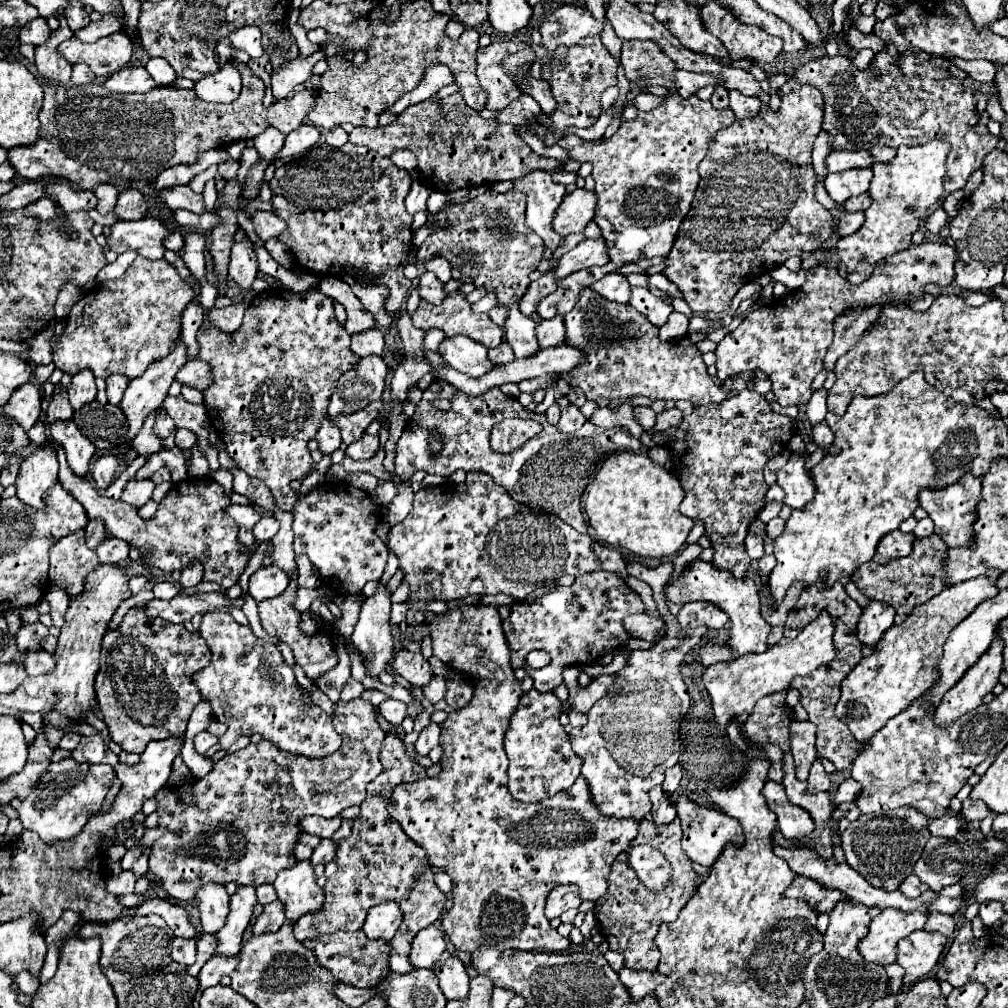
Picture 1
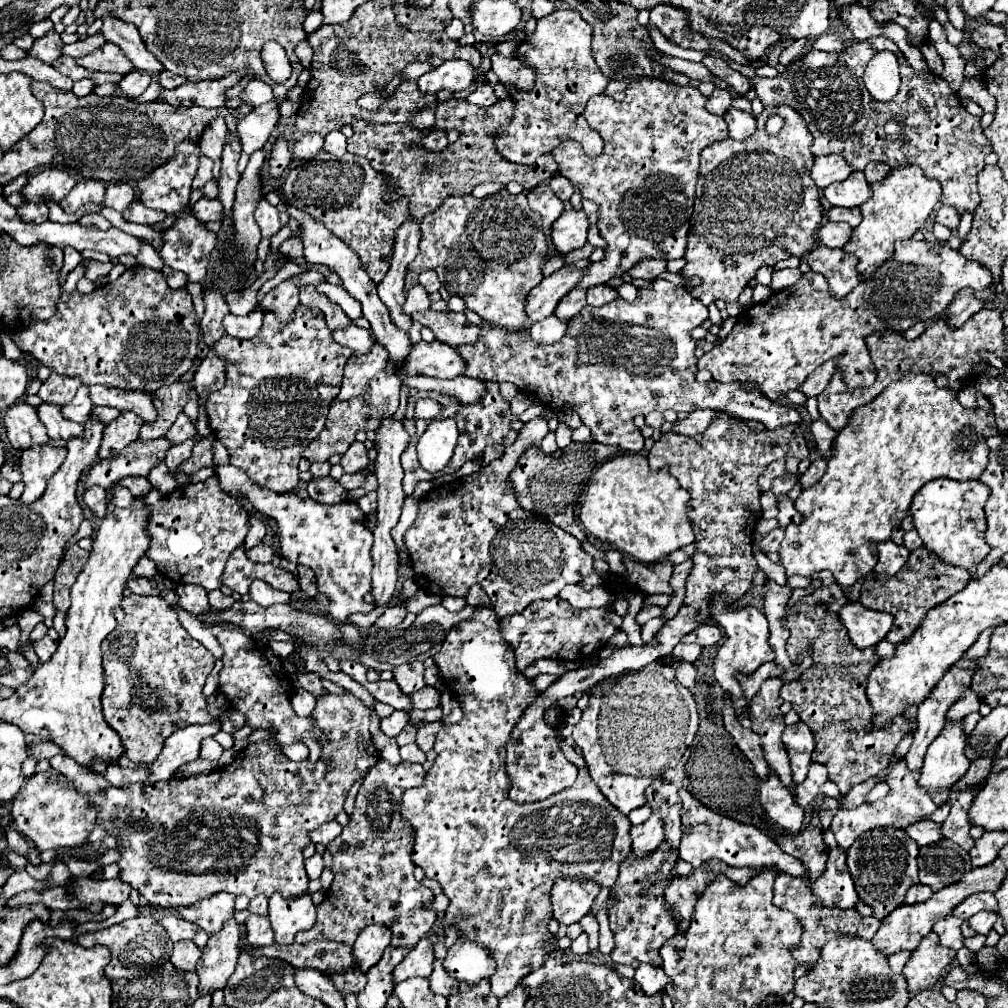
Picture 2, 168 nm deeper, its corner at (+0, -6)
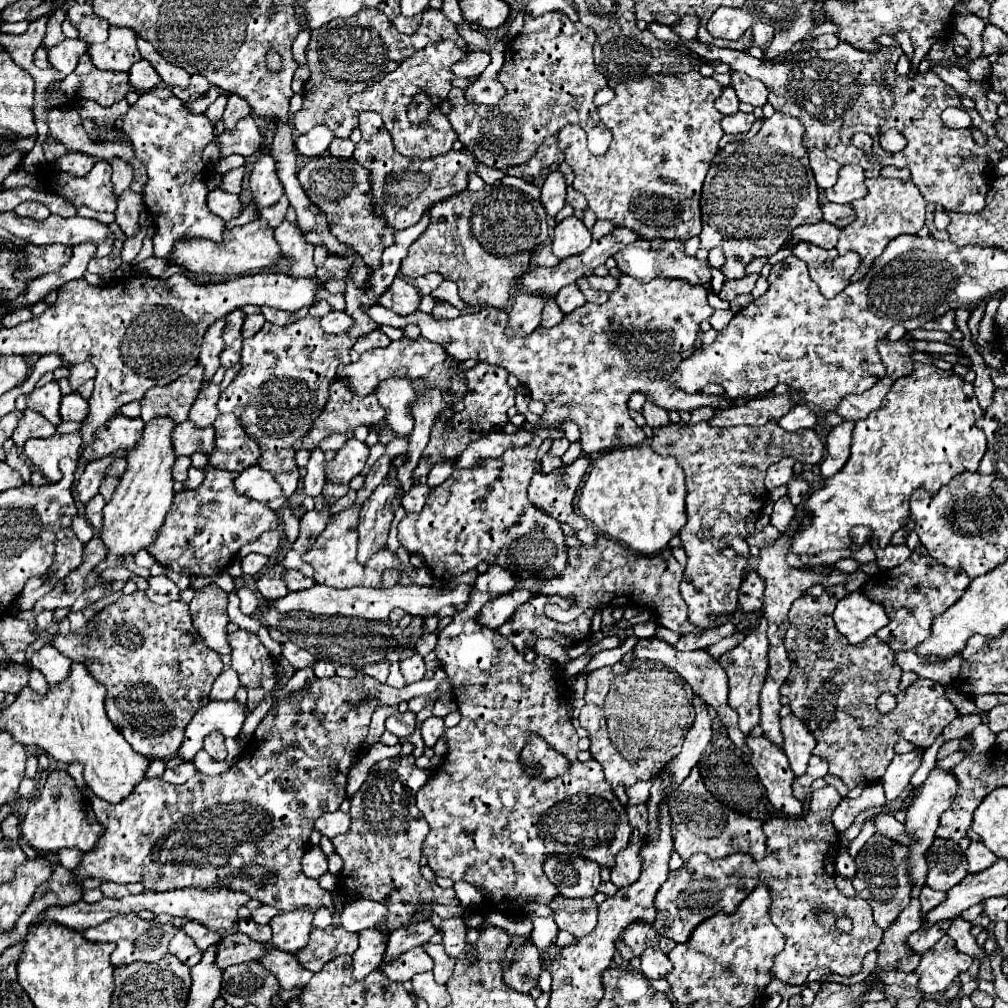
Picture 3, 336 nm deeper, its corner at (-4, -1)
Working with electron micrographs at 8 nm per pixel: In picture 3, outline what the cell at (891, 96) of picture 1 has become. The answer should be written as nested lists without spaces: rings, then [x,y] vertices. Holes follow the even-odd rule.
[[[648,23],[648,31],[662,39],[662,41],[672,41],[678,45],[686,45],[690,51],[694,51],[696,55],[700,55],[704,61],[722,61],[728,63],[732,67],[732,71],[740,71],[746,73],[750,77],[760,79],[766,87],[768,87],[768,103],[776,109],[782,111],[786,115],[794,115],[796,119],[800,119],[806,127],[806,133],[802,137],[804,147],[808,149],[820,149],[824,151],[828,157],[836,159],[840,165],[850,165],[856,163],[864,169],[866,177],[876,177],[880,173],[882,167],[894,165],[898,169],[908,167],[910,169],[910,179],[916,183],[916,187],[920,189],[920,193],[924,195],[926,201],[932,203],[940,203],[946,211],[958,211],[958,213],[980,213],[986,205],[986,193],[988,193],[988,179],[992,175],[994,165],[1002,159],[1000,151],[1004,149],[1002,141],[994,137],[992,125],[988,125],[982,119],[972,119],[972,127],[968,129],[948,129],[942,119],[940,113],[948,107],[960,107],[960,99],[956,95],[956,91],[950,85],[944,85],[944,81],[940,77],[936,77],[932,71],[926,73],[916,73],[914,77],[908,75],[898,75],[896,73],[896,64],[904,52],[900,47],[880,47],[879,51],[862,51],[856,49],[852,45],[848,45],[846,41],[840,41],[838,47],[834,49],[826,49],[826,51],[816,51],[816,49],[802,49],[792,53],[790,57],[786,57],[784,61],[760,61],[744,51],[736,51],[736,49],[720,49],[716,45],[708,45],[708,43],[700,43],[698,39],[692,41],[684,41],[678,33],[674,33],[668,25],[660,25],[660,23]],[[888,129],[898,129],[904,137],[906,137],[906,149],[902,149],[900,153],[888,153],[880,147],[878,139],[882,133],[886,133]],[[972,129],[980,129],[986,135],[986,145],[978,145],[972,137]],[[856,131],[864,131],[874,139],[872,145],[872,157],[868,157],[864,151],[856,149],[850,141],[850,137]]]

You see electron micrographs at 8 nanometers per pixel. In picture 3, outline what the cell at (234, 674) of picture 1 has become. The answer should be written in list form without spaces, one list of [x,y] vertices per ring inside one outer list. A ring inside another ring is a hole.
[[[238,629],[228,635],[232,649],[232,669],[238,673],[242,687],[248,691],[248,709],[256,709],[260,701],[276,687],[276,663],[260,639]]]

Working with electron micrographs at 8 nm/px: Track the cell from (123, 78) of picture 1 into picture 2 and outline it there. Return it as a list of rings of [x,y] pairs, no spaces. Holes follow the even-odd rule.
[[[132,70],[130,74],[126,74],[126,76],[120,80],[118,88],[120,88],[120,92],[122,92],[124,96],[136,98],[136,96],[140,96],[140,94],[148,88],[150,80],[152,80],[150,74],[140,72],[140,70]]]

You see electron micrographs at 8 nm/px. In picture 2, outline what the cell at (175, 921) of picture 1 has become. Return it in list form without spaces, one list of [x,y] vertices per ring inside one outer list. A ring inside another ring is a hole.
[[[164,916],[160,920],[160,924],[168,930],[170,938],[174,942],[178,940],[190,940],[194,942],[198,948],[204,948],[208,942],[208,934],[204,930],[200,930],[200,926],[184,920],[184,918],[176,918],[176,916]]]

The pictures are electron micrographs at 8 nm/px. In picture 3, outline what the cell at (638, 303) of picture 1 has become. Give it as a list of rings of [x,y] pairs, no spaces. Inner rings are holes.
[[[608,275],[608,277],[588,277],[588,281],[590,281],[590,285],[594,289],[604,289],[608,293],[618,289],[618,285],[620,285],[620,281],[616,277],[612,277],[612,275]]]

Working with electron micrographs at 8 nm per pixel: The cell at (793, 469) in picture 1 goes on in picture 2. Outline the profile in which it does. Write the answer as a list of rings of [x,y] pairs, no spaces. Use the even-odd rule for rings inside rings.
[[[786,494],[778,496],[778,516],[776,518],[778,518],[778,526],[780,528],[786,528],[788,524],[802,522],[802,516],[796,512],[794,502]]]

